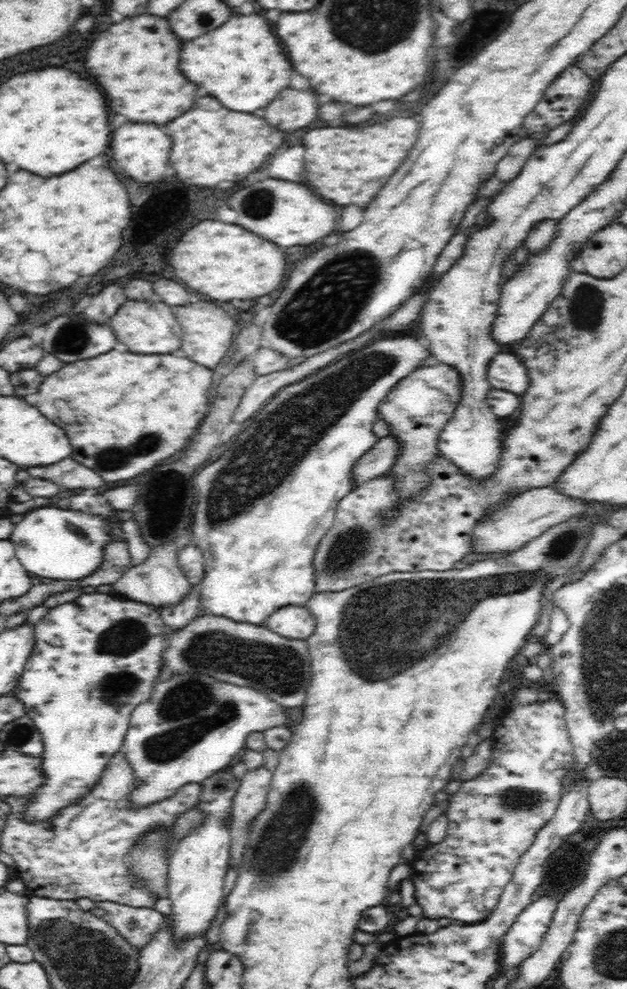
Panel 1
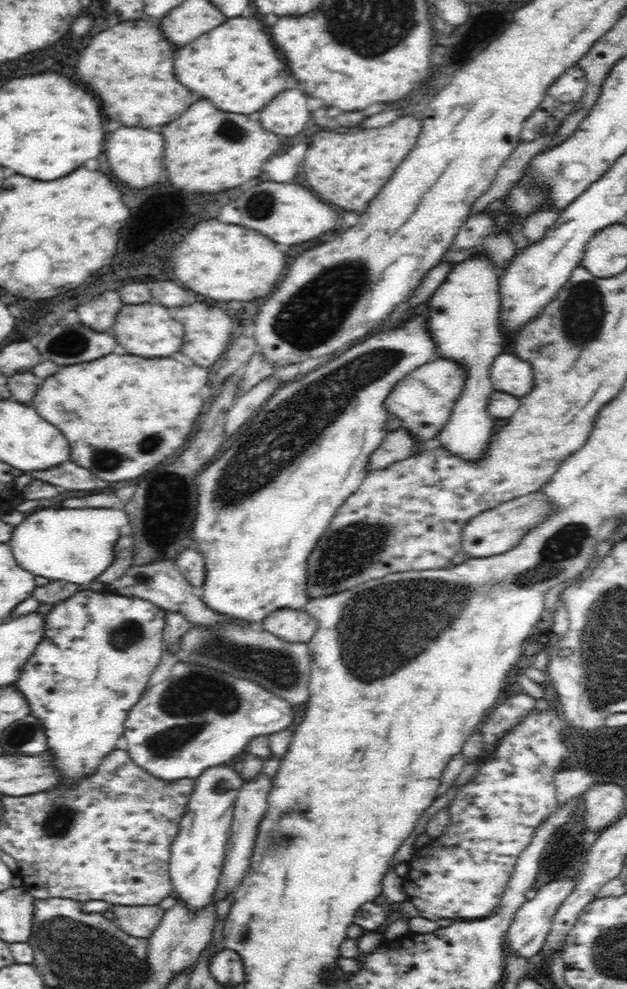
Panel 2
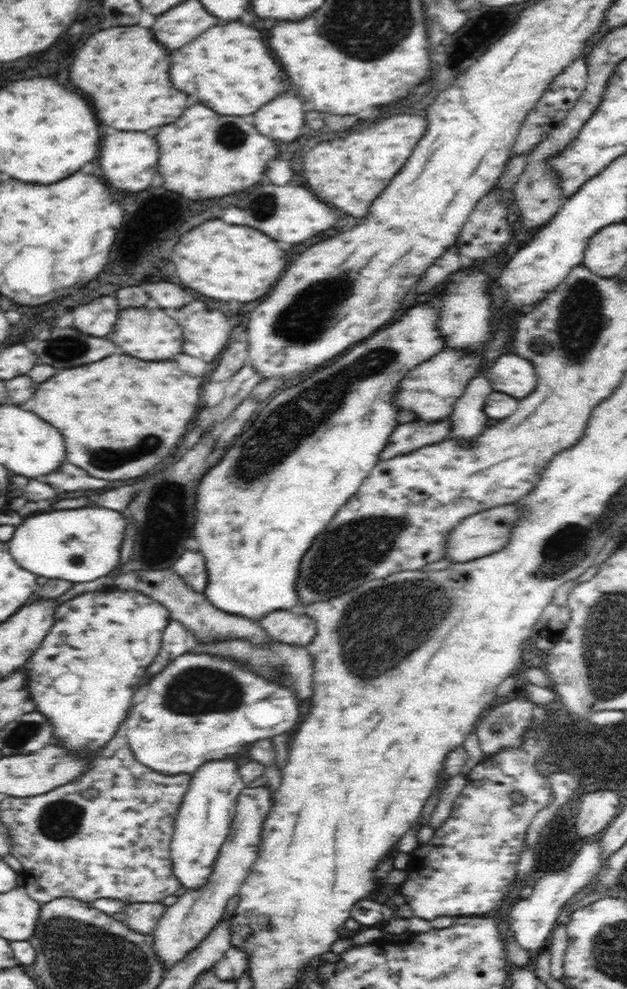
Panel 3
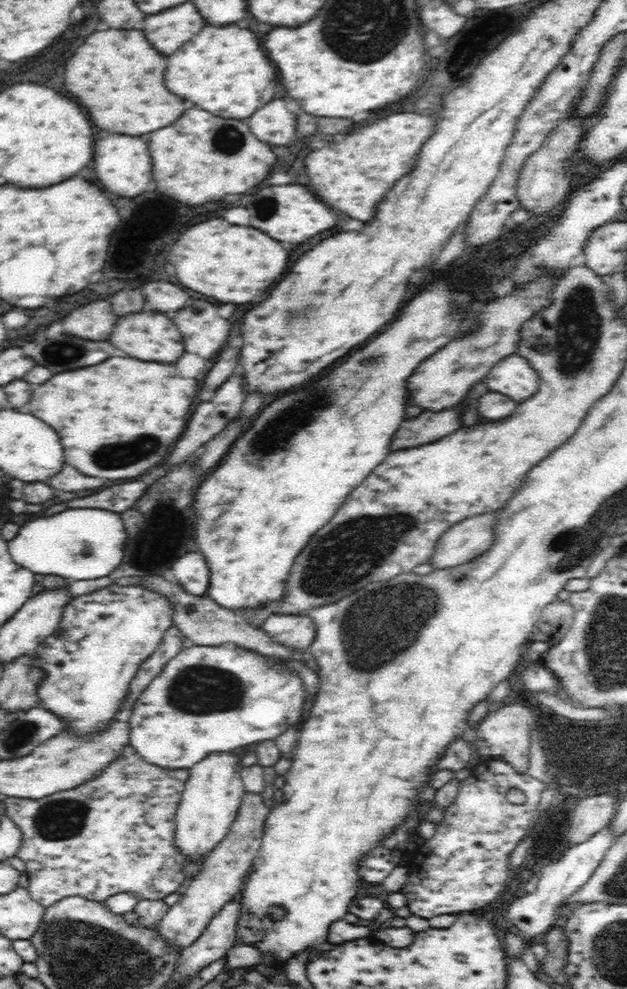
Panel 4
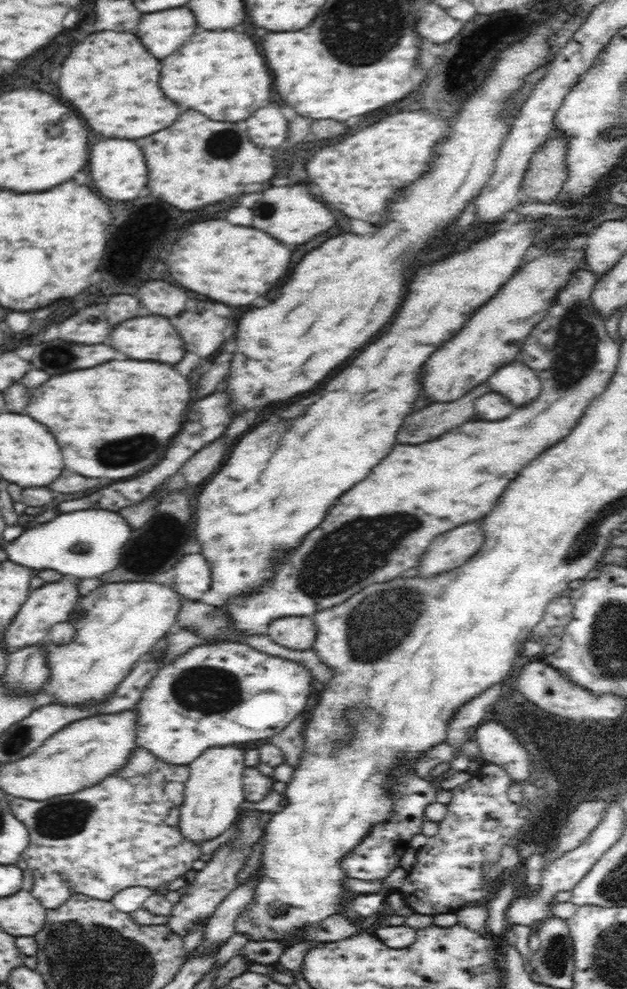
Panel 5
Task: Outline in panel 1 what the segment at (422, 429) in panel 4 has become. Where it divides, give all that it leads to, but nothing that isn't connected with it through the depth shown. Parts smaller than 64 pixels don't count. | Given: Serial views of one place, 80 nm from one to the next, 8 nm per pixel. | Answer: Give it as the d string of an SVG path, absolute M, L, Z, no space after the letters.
M390 435L379 438L374 448L368 450L366 456L360 456L360 460L352 468L354 488L371 478L388 473L394 466L398 454L400 454L400 441L396 441Z

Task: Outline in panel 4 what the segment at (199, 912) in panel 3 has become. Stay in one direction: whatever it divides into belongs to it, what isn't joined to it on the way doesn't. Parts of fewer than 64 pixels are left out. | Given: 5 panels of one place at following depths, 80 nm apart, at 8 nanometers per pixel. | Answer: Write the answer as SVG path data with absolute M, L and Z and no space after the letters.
M245 792L238 814L231 824L228 834L212 849L203 862L201 871L190 880L186 892L169 907L158 922L158 931L170 943L170 949L178 951L190 946L200 935L220 908L231 901L243 888L242 878L258 855L264 830L264 823L271 809L264 805L261 794Z

